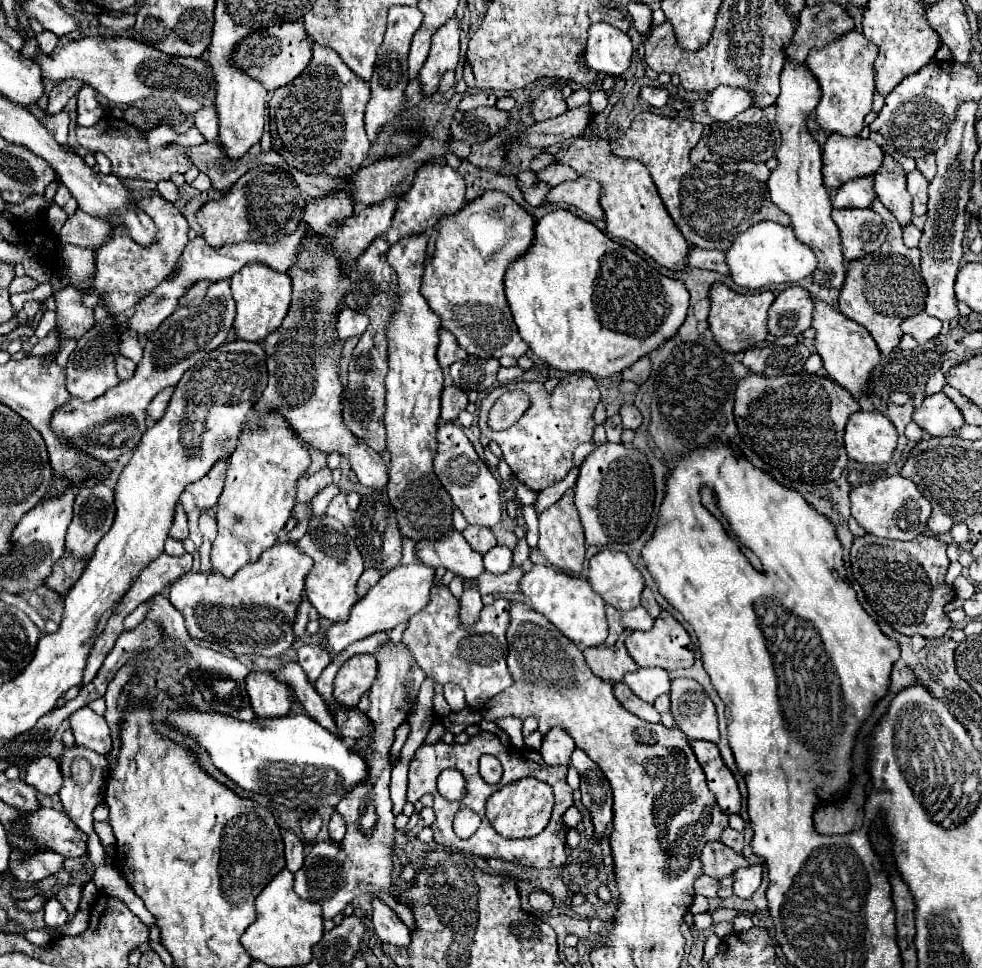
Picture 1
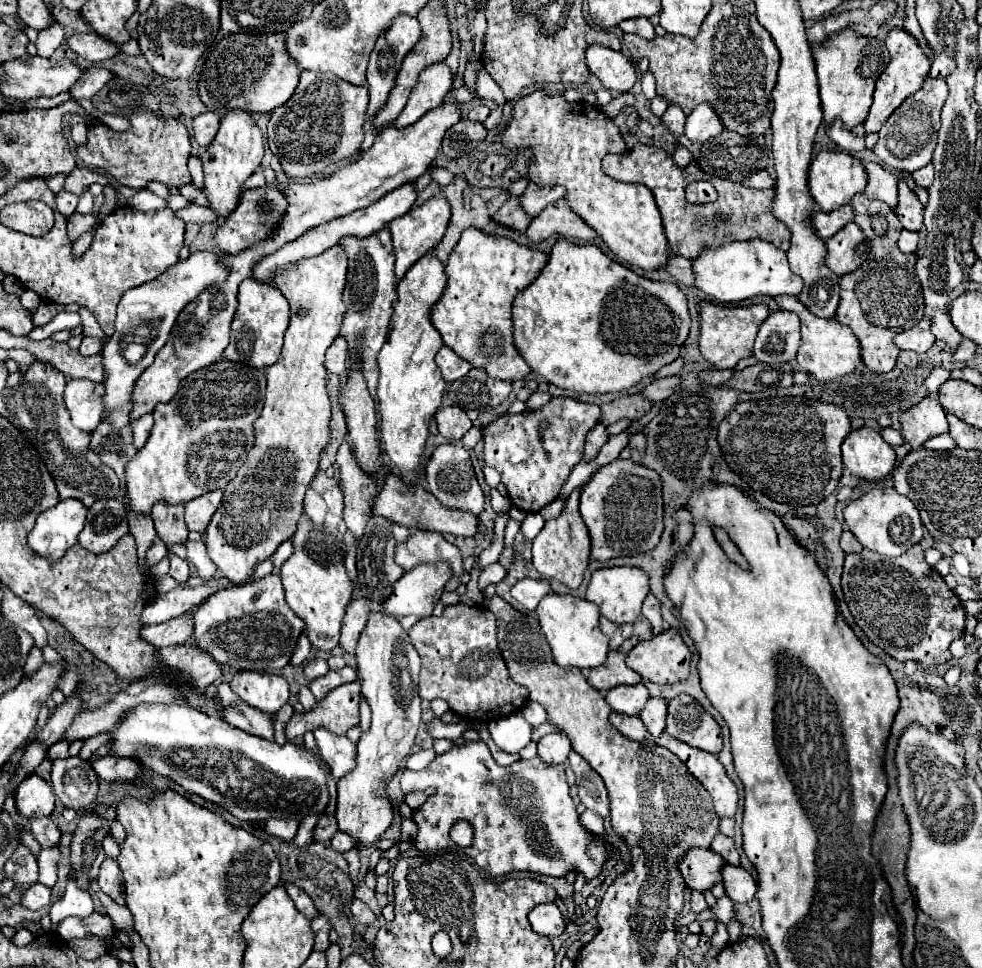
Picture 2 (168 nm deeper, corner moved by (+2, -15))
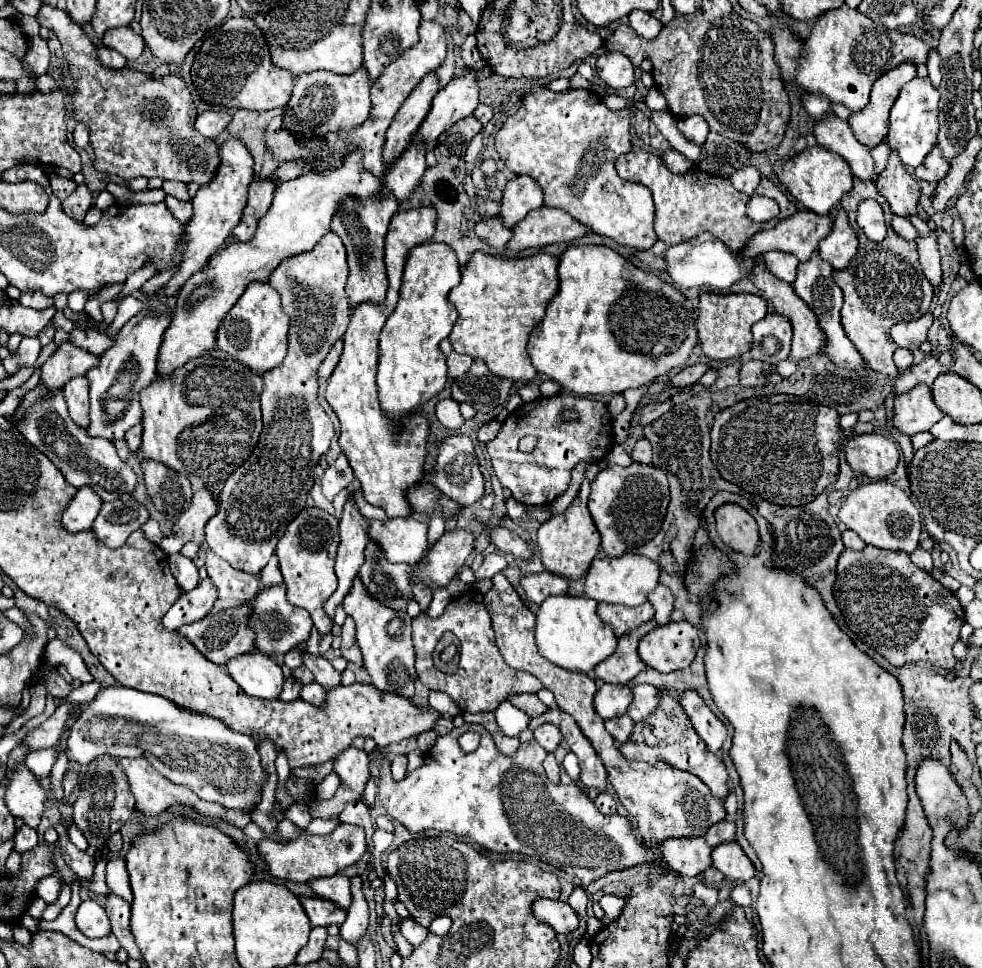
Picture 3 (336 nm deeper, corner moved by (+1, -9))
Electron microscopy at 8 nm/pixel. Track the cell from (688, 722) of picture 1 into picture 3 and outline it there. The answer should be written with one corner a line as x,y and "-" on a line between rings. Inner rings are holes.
684,691
680,703
702,741
712,753
716,753
726,739
726,725
710,711
710,707
702,701
702,697
696,691

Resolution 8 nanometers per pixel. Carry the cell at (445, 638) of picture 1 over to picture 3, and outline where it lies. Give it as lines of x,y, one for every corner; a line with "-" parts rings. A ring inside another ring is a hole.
468,591
460,595
458,599
450,601
444,613
436,619
428,617
426,613
420,613
418,617
414,617
412,619
412,641
414,641
414,651
416,651
416,673
422,685
450,695
462,711
468,711
468,713
496,711
496,707
510,693
538,693
542,689
542,683
534,675
526,671
516,671
504,663
496,647
496,641
494,641
490,613
482,605
480,593
476,591
-
446,631
452,631
460,639
460,665
454,675
446,675
438,671
432,663
432,651
438,639

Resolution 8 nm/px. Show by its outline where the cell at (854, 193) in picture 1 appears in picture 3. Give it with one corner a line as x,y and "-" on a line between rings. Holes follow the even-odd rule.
798,211
796,215
788,217
788,221
782,219
774,229
750,237
750,241
742,247
742,253
746,253
746,257
756,257
760,253
778,249
792,251
800,261
808,261
818,249
820,239
830,233
830,227
830,215
820,217
812,211

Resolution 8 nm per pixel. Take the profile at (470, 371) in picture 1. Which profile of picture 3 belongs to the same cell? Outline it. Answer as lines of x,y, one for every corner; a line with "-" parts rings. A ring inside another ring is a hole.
474,359
468,373
454,379
452,399
458,403
470,403
476,411
492,413
498,405
506,403
512,385
510,379
496,377
482,359

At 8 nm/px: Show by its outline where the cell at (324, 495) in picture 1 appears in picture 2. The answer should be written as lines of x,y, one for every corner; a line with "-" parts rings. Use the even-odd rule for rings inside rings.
289,539
289,541
285,541
275,553
273,553
273,565
275,565
275,569
273,569
273,573
279,573
279,569
281,569
281,563
289,557
293,553
293,541

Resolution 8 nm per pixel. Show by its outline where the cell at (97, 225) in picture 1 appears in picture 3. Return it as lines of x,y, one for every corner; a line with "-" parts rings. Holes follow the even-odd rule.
78,185
76,191
66,199
62,201
62,209
68,217
72,217
74,221
82,221
86,211
90,209
92,205
92,197
90,197
90,191
86,185

